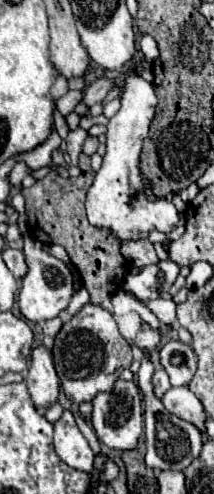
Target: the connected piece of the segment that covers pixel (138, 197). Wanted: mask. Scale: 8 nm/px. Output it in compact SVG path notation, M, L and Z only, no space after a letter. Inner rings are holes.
M130 64L124 74L124 90L120 96L120 110L108 122L108 142L106 142L106 156L102 160L102 168L96 172L96 180L88 190L86 196L86 212L88 220L94 226L102 226L112 230L120 240L138 240L146 238L148 232L172 232L178 222L178 210L172 202L160 198L156 202L148 202L142 194L140 184L140 168L138 158L142 150L142 142L148 136L150 122L156 110L156 94L152 84L140 76L140 70Z

